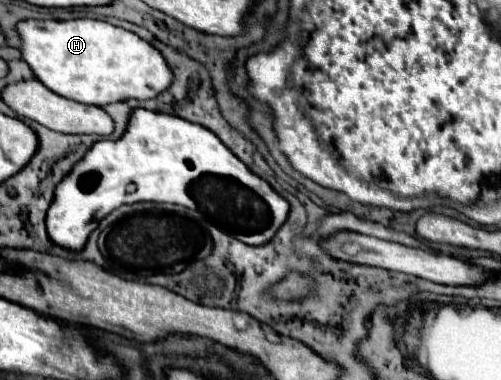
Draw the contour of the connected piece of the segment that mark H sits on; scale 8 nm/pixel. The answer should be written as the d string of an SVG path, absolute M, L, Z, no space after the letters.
M26 19L16 25L18 37L22 41L20 55L30 65L34 77L44 83L50 91L74 99L78 103L86 105L102 105L102 103L114 103L114 101L126 101L126 99L152 99L154 95L160 95L170 87L172 71L166 67L166 61L162 59L162 53L150 47L146 41L138 39L134 33L114 27L106 21L96 19L74 19L74 21L36 21Z

